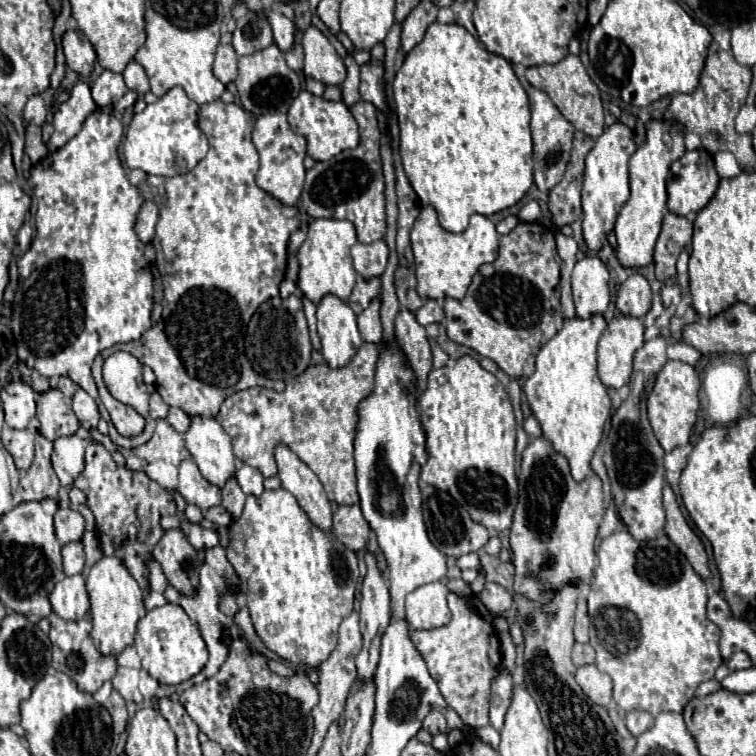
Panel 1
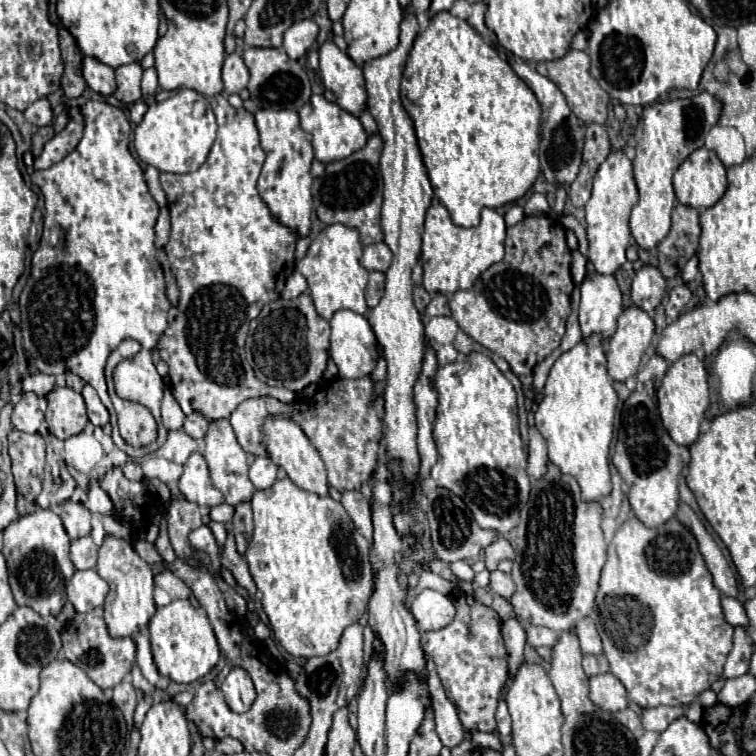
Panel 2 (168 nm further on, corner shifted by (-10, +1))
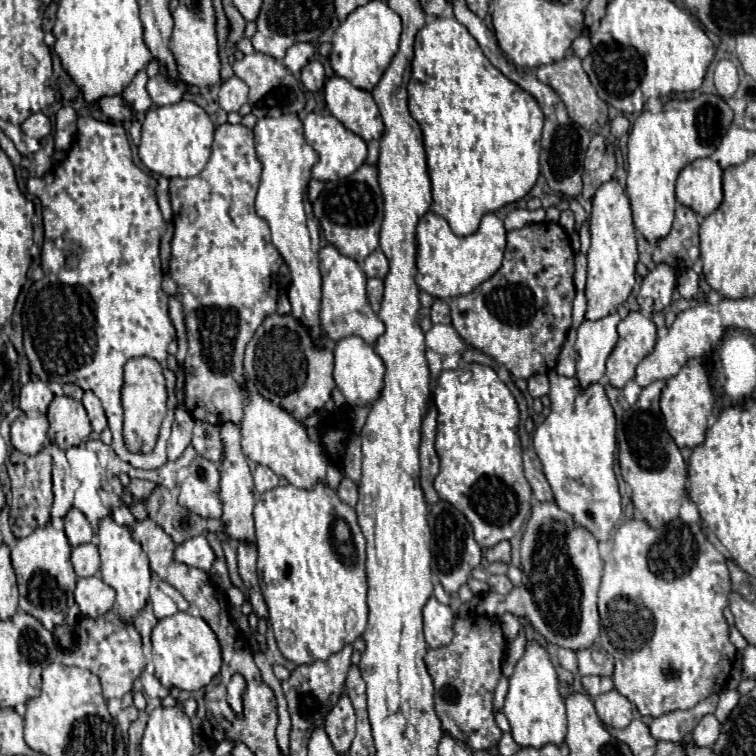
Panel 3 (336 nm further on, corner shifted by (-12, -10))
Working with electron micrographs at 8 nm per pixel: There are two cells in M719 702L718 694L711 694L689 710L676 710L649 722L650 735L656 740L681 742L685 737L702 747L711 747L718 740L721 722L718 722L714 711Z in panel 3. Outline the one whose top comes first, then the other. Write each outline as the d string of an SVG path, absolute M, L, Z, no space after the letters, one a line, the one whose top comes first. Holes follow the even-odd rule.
M714 693L689 710L676 710L657 716L649 722L650 735L660 741L681 742L691 735L703 716L716 711L718 702L719 695Z
M706 714L692 731L691 741L702 747L711 747L718 740L720 731L721 722L718 722L715 714Z

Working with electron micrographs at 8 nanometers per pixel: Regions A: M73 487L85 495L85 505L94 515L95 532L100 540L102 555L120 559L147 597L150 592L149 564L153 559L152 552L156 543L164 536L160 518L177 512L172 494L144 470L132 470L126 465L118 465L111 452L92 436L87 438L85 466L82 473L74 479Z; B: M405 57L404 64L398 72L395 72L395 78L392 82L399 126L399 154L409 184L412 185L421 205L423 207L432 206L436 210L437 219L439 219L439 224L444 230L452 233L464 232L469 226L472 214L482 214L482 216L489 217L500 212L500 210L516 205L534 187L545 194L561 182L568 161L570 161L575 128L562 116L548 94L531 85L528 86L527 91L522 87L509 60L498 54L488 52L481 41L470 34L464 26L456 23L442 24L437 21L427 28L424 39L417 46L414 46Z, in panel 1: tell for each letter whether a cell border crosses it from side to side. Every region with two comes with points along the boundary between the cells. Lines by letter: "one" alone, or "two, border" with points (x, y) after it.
A: one
B: two, border (527, 91), (530, 111), (529, 128), (532, 140), (532, 179), (534, 186)

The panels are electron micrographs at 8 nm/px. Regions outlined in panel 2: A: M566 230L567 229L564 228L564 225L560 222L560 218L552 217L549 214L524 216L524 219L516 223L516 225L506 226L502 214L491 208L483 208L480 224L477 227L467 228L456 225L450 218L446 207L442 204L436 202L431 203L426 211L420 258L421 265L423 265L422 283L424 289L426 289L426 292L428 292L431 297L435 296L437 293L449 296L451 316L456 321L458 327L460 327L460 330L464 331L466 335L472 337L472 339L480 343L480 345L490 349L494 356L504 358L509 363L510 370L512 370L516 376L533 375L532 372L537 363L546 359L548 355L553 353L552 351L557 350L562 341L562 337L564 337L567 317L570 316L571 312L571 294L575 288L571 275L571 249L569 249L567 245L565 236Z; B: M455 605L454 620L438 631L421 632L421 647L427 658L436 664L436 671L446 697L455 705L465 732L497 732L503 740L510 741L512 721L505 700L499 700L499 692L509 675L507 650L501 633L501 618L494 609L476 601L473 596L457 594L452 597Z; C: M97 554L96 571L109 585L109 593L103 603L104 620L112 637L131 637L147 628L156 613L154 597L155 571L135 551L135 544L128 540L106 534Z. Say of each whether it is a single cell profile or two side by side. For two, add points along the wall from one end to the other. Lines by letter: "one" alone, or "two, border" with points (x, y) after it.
A: two, border (507, 226), (503, 257), (488, 266), (468, 288), (456, 290), (449, 296)
B: two, border (499, 700), (494, 716), (497, 731)
C: one

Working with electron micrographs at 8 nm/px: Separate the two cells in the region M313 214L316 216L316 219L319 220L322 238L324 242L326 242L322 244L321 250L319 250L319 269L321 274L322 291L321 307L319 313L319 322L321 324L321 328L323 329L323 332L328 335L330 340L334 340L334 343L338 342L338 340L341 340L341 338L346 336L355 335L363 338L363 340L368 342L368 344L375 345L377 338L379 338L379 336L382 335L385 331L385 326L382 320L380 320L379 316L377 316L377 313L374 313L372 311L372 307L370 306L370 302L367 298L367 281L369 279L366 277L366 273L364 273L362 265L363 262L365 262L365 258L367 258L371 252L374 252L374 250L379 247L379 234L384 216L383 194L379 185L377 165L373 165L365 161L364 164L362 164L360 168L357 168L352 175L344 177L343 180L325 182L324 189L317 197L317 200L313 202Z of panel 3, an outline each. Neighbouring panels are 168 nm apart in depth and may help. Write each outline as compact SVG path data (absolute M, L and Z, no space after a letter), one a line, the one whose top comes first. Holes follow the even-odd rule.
M365 161L343 180L325 182L324 189L313 202L313 214L319 220L324 242L336 246L342 254L353 258L362 266L365 258L379 247L384 216L377 165Z
M330 243L322 244L319 250L321 274L321 307L319 322L323 332L334 343L346 336L360 336L368 344L375 345L377 338L385 331L385 326L377 313L372 311L367 298L367 281L364 269L353 258L342 254Z

